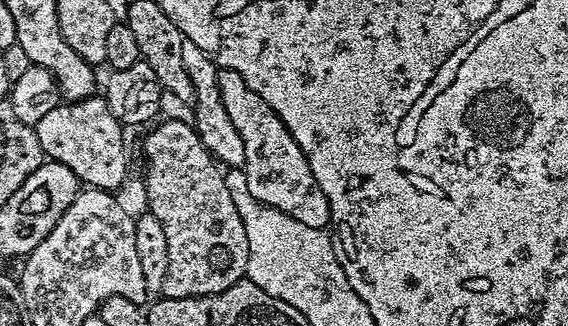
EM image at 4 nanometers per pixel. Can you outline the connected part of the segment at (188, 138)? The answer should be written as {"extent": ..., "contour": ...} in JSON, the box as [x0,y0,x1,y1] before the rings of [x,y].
{"extent":[143,118,248,298],"contour":[[[171,118],[159,121],[143,144],[146,153],[145,209],[164,227],[168,240],[168,276],[161,297],[191,298],[224,292],[246,277],[248,236],[232,204],[223,167],[204,148],[193,125]]]}

